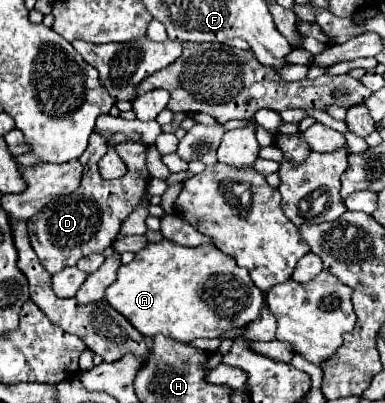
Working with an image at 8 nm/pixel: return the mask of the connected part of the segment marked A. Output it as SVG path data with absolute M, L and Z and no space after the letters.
M163 239L161 243L151 243L141 249L129 265L121 265L117 281L105 291L105 301L119 311L129 323L145 337L155 337L163 333L175 341L189 343L199 337L221 337L231 329L247 327L249 323L261 317L263 293L255 287L249 277L249 271L239 267L229 255L221 253L213 245L183 247L173 241Z

